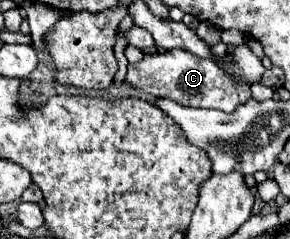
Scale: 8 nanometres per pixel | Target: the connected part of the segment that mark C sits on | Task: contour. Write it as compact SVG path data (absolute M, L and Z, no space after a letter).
M182 48L170 52L144 54L144 58L138 60L136 64L128 64L126 82L142 92L170 98L184 106L214 108L222 112L234 112L240 104L246 104L252 98L250 86L234 84L234 80L226 80L226 76L222 76L222 70L216 68L214 60L198 58Z

